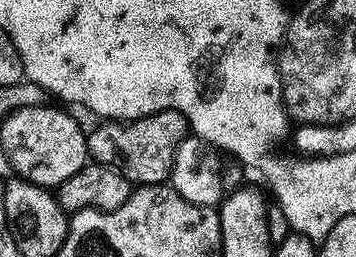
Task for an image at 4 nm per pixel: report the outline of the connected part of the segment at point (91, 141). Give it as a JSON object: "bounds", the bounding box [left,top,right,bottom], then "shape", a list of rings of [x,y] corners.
{"bounds":[86,110,188,186],"shape":[[[164,110],[139,120],[99,124],[102,124],[99,128],[89,129],[86,138],[86,150],[93,163],[117,168],[134,186],[165,184],[169,181],[176,150],[188,135],[187,122],[180,113]]]}

